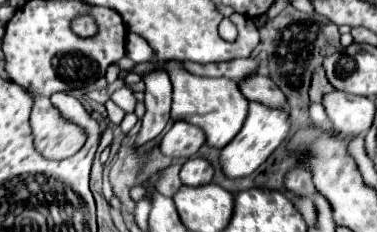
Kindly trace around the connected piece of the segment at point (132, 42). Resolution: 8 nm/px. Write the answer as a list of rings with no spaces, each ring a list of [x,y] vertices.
[[[136,34],[126,36],[126,50],[130,58],[136,63],[148,62],[154,56],[154,51],[150,48],[148,42]]]

